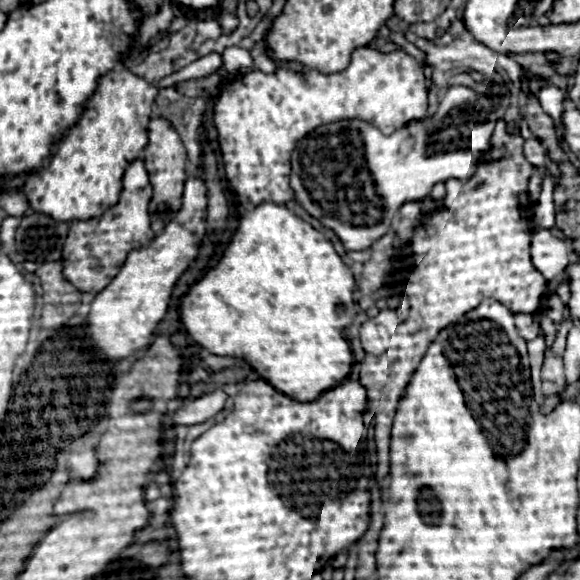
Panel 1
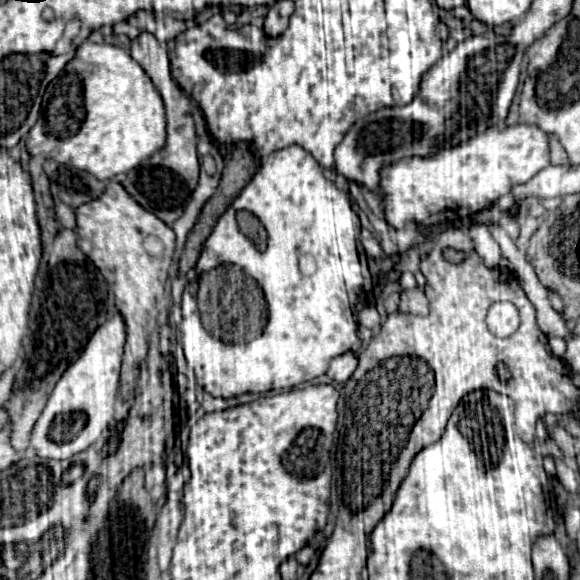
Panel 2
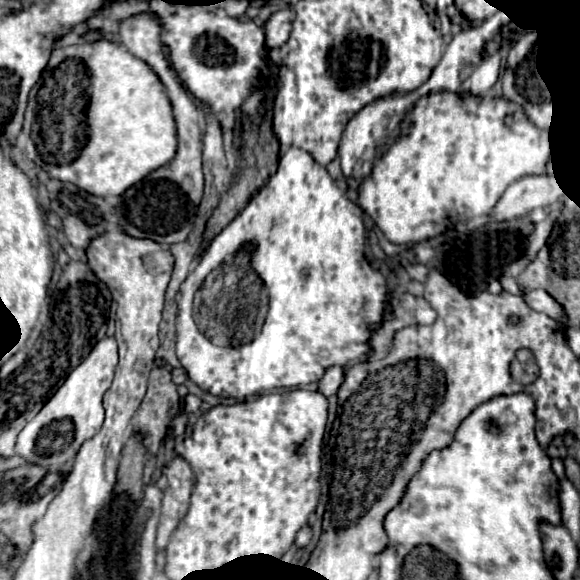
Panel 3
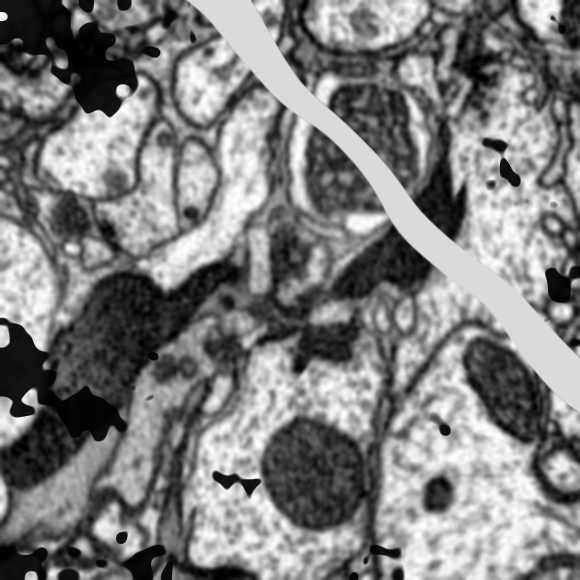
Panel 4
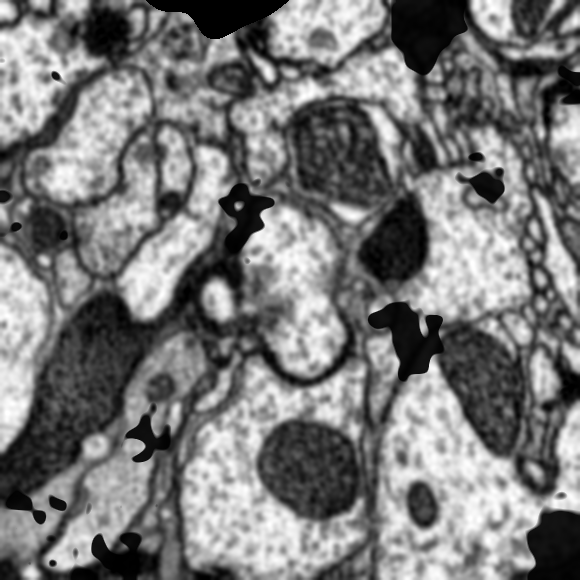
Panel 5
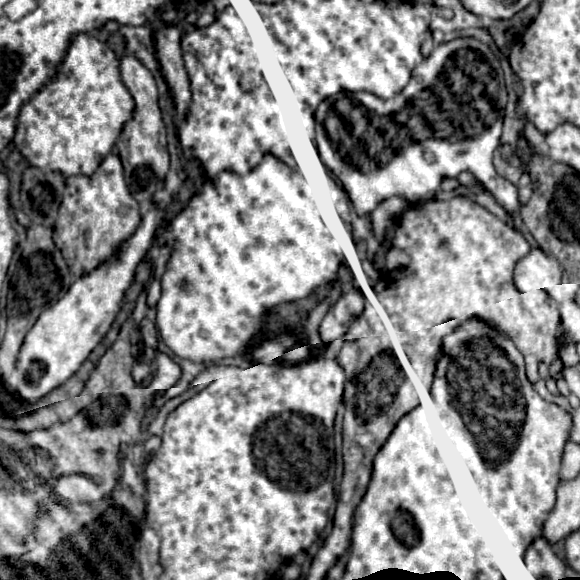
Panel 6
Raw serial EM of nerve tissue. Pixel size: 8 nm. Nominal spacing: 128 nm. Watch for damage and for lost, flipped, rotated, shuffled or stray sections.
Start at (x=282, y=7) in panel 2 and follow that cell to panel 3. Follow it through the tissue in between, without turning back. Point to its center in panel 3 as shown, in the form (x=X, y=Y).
(x=278, y=30)

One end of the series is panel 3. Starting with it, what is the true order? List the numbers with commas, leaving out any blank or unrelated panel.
3, 2, 6, 1, 5, 4

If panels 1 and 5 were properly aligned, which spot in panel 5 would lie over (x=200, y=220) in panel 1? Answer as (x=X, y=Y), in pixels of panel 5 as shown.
(x=209, y=205)

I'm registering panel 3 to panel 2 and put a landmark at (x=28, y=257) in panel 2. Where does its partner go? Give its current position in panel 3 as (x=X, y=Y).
(x=39, y=283)

